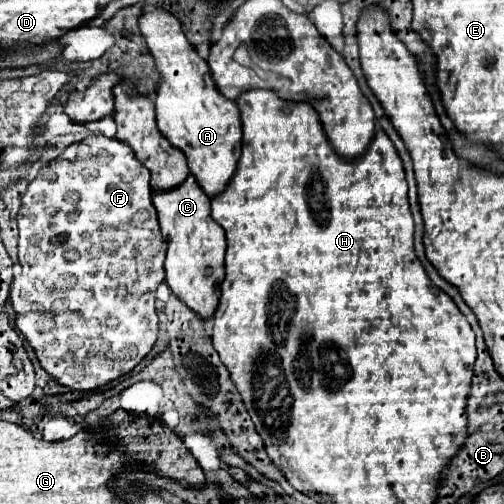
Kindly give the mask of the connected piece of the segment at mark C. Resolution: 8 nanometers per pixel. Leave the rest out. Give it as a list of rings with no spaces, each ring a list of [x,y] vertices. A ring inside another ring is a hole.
[[[193,174],[173,190],[157,190],[153,192],[153,204],[157,208],[159,224],[163,240],[167,242],[167,258],[165,258],[165,282],[173,290],[175,296],[185,300],[197,314],[203,318],[211,318],[217,308],[221,278],[225,276],[225,230],[209,216],[211,204],[209,196],[203,192]],[[211,266],[211,274],[205,274],[205,268]]]

